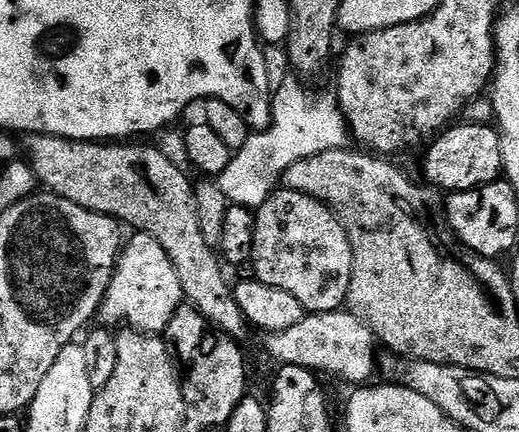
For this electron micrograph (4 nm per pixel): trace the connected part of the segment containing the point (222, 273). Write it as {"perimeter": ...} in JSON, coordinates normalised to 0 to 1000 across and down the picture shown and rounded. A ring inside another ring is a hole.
{"perimeter":[[[60,310],[50,331],[48,366],[66,394],[75,426],[94,449],[114,451],[118,461],[139,465],[177,493],[206,498],[260,537],[289,544],[308,558],[308,576],[324,586],[331,613],[343,625],[353,694],[376,711],[407,759],[430,766],[434,775],[464,787],[478,764],[474,727],[451,685],[447,655],[435,648],[437,620],[422,583],[393,558],[385,532],[385,500],[378,493],[376,426],[304,340],[279,340],[274,326],[160,326],[119,322],[112,313]]]}

